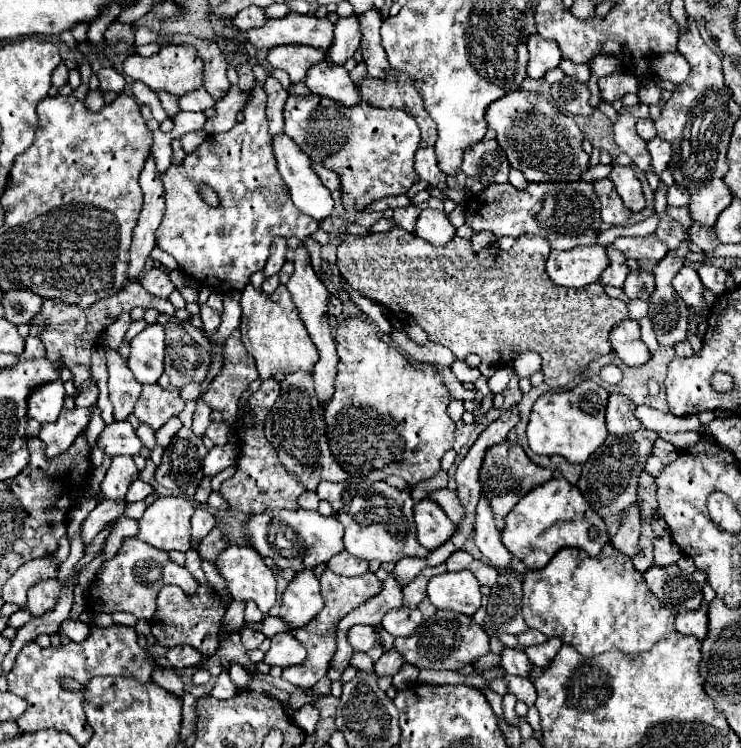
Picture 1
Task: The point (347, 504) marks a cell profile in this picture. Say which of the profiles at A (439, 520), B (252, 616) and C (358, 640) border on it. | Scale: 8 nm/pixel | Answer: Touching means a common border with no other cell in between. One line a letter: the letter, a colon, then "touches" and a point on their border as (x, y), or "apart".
A: touches (415, 530)
B: apart
C: apart

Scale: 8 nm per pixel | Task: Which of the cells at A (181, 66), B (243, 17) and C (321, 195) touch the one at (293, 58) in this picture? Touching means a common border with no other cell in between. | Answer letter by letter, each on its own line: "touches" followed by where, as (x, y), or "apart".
A: apart
B: apart
C: apart

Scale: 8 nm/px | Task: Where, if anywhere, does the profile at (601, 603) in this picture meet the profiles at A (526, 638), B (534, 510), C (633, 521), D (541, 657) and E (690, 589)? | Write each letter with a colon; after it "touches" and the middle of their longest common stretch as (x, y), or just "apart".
A: touches (538, 631)
B: touches (571, 547)
C: touches (620, 551)
D: touches (557, 638)
E: touches (657, 596)

